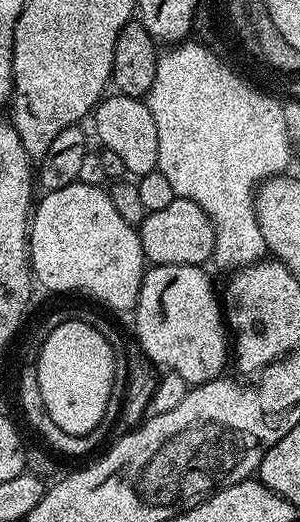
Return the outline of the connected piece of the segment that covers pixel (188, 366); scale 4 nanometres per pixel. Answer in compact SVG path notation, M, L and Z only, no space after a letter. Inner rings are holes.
M154 266L145 271L137 304L131 317L137 325L136 345L145 356L153 361L153 365L162 371L183 376L190 387L201 386L222 377L226 373L225 357L231 354L231 346L227 341L227 323L223 317L223 302L213 291L213 282L205 275L206 271L199 266Z

